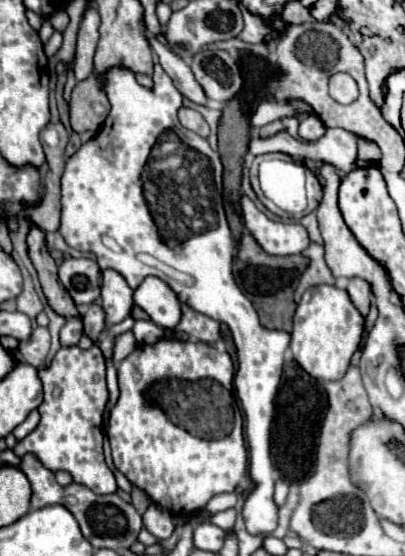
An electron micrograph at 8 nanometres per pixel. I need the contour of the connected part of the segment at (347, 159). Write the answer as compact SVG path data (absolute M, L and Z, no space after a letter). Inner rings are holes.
M328 128L326 134L314 142L298 142L294 140L292 136L288 136L286 132L280 132L278 136L274 138L252 138L250 142L250 154L258 156L258 154L266 154L266 152L284 152L288 156L292 156L294 160L316 160L316 162L322 162L322 164L332 164L338 172L350 172L356 168L356 160L358 160L358 138L352 134L352 132L346 132L346 130L340 130L340 128Z

